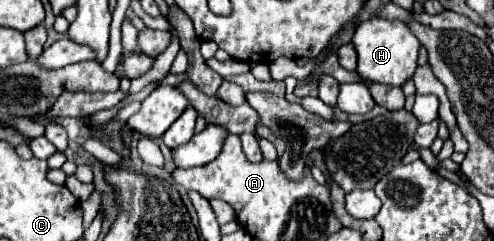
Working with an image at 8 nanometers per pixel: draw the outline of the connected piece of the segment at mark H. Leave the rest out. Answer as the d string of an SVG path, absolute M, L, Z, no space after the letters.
M382 17L364 21L356 33L352 35L352 43L356 45L358 53L358 73L364 79L384 83L384 85L398 85L402 87L408 79L412 79L418 67L418 39L402 21L388 21Z

